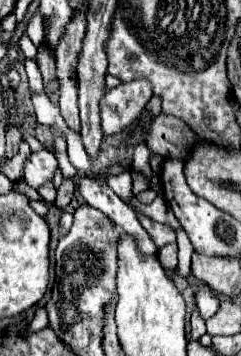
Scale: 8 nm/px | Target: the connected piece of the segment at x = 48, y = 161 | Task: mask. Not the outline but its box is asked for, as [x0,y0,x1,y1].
[21,146,57,189]

